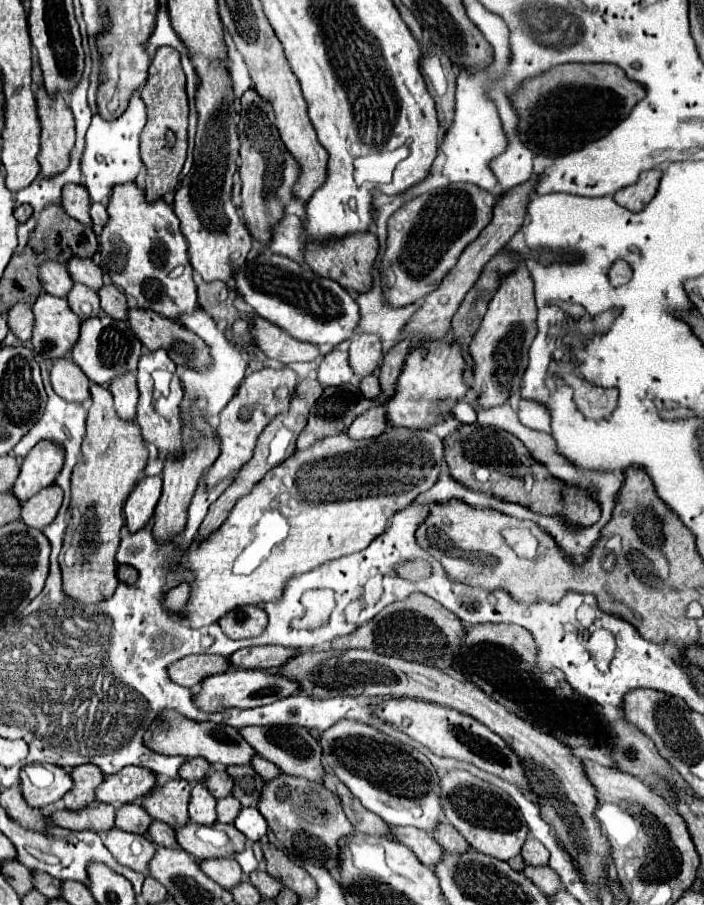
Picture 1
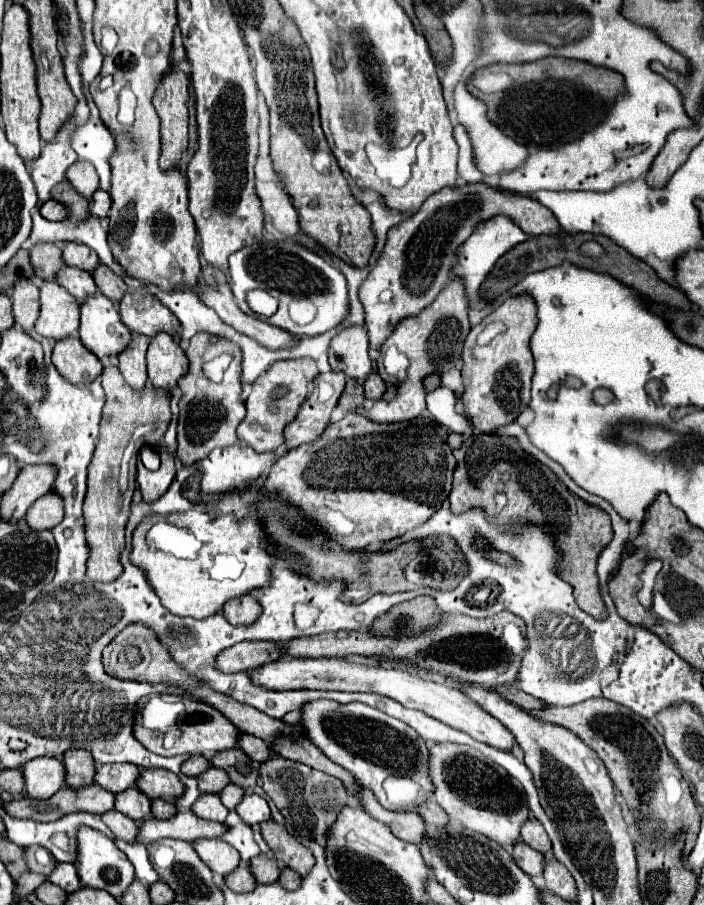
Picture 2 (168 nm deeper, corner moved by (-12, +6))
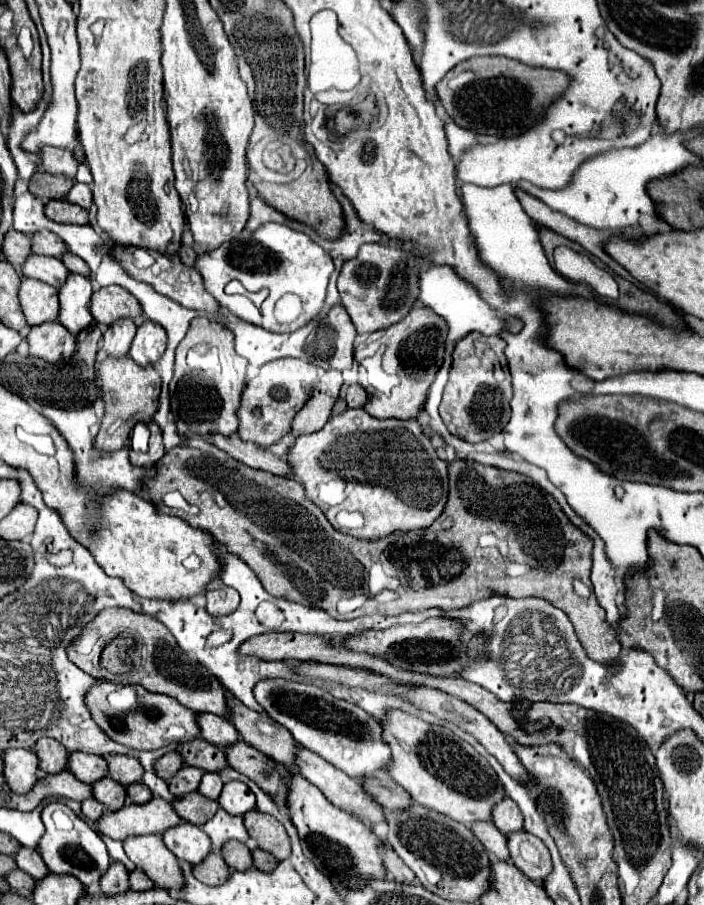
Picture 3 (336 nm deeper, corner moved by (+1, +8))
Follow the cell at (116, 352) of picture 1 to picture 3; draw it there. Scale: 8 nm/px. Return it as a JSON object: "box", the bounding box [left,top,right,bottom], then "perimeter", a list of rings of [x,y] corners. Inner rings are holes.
{"box":[58,272,94,334],"perimeter":[[[70,272],[62,288],[58,290],[60,298],[60,324],[72,334],[80,334],[94,324],[90,314],[90,296],[92,284],[86,276]]]}

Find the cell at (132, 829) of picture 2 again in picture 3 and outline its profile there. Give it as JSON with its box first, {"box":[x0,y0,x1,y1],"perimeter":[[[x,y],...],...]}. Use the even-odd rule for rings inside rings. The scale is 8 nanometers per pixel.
{"box":[82,798,104,820],"perimeter":[[[88,798],[88,800],[84,800],[82,802],[82,814],[86,816],[86,818],[90,818],[90,820],[98,820],[102,814],[104,814],[104,806],[102,804],[98,804],[94,798]]]}

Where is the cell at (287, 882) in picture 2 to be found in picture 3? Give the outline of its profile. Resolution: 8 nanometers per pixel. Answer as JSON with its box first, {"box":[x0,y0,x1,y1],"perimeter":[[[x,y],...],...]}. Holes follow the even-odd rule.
{"box":[252,848,278,872],"perimeter":[[[256,848],[256,850],[252,852],[252,860],[254,860],[254,866],[256,866],[258,870],[262,870],[262,872],[270,872],[270,870],[278,864],[278,860],[276,860],[270,852],[264,852],[264,850],[260,850],[260,848]]]}

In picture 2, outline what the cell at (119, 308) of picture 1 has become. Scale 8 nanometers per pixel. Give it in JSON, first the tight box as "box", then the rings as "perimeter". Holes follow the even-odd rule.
{"box":[93,264,129,304],"perimeter":[[[101,264],[99,268],[95,268],[93,278],[95,278],[95,284],[99,286],[101,294],[105,294],[107,298],[111,298],[115,304],[117,304],[117,302],[121,300],[121,296],[129,290],[127,284],[125,284],[125,280],[123,280],[117,272],[109,270],[109,268],[103,266],[103,264]]]}

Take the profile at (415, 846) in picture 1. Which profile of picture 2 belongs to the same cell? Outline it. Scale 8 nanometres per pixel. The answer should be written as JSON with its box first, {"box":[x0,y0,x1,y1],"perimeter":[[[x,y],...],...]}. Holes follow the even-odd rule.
{"box":[361,788,427,846],"perimeter":[[[363,788],[363,792],[361,792],[361,804],[369,816],[373,816],[375,820],[389,826],[397,838],[407,840],[417,846],[423,842],[427,826],[425,826],[425,820],[417,812],[391,812],[387,808],[383,808],[375,800],[371,790],[367,790],[367,788]]]}

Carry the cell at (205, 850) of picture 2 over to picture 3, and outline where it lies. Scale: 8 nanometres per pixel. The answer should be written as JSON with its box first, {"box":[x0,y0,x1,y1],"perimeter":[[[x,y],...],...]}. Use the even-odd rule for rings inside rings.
{"box":[162,822,210,864],"perimeter":[[[180,822],[178,826],[166,830],[162,840],[178,860],[186,860],[190,864],[202,862],[210,852],[210,838],[202,832],[202,828],[188,822]]]}

